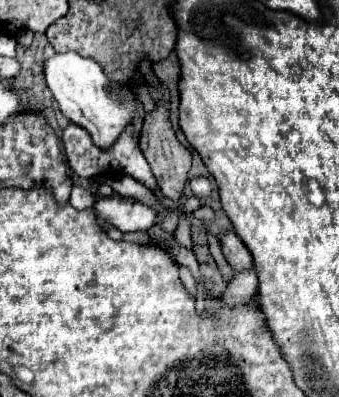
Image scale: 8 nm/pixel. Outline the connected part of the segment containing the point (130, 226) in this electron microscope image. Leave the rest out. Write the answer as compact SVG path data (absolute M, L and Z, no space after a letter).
M121 196L101 198L99 202L95 202L95 212L101 226L109 222L121 232L135 232L135 230L147 232L157 220L157 214L153 208L139 202L125 200Z

